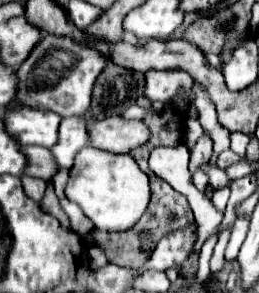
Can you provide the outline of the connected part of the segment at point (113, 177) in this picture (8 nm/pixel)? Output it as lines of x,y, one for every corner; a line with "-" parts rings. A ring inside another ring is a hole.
94,147
78,151
64,193
70,201
80,205
84,215
94,223
94,229
100,231
126,231
142,217
150,199
148,175
138,169
130,155
106,153

